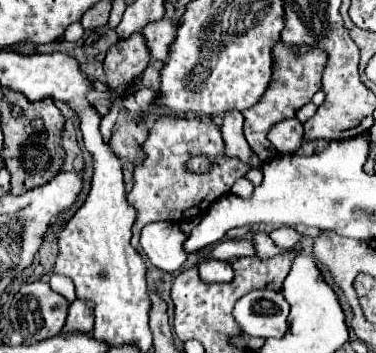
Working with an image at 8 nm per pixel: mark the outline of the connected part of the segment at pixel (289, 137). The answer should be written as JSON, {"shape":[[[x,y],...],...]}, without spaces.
{"shape":[[[297,118],[283,120],[281,124],[275,124],[275,128],[271,128],[269,140],[279,154],[293,154],[303,144],[303,124]]]}

